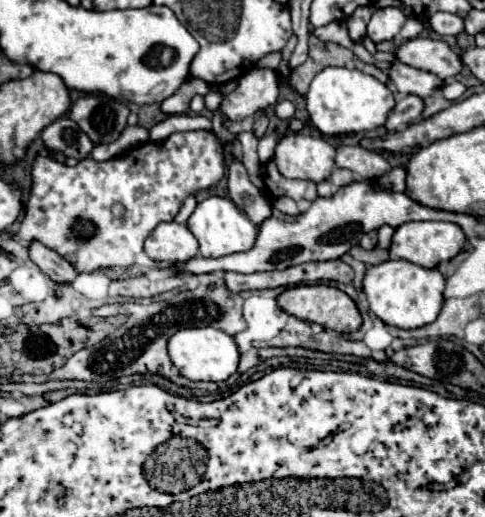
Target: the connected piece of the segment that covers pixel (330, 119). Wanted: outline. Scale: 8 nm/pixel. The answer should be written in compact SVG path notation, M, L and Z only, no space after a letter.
M325 67L323 71L319 71L311 81L305 99L309 119L323 135L365 133L377 129L387 121L387 113L395 105L393 93L387 85L367 73L351 71L345 67Z

